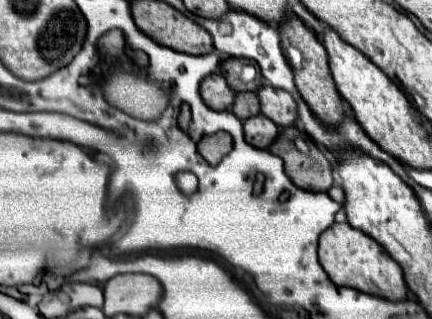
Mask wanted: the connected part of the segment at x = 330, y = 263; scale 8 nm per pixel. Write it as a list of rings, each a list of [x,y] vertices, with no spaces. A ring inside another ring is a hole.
[[[347,222],[333,224],[321,234],[319,262],[337,286],[357,288],[365,294],[383,296],[387,300],[403,300],[407,296],[407,286],[403,280],[401,266],[385,252],[385,248],[381,244],[373,242],[373,238],[369,234],[349,226]]]

